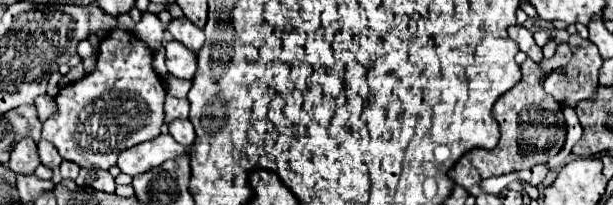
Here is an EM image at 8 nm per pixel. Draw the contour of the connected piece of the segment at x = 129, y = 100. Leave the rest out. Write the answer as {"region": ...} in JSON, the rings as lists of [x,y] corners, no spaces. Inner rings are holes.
{"region":[[[113,29],[99,45],[95,71],[63,87],[55,97],[57,111],[43,123],[41,137],[55,145],[63,159],[73,161],[79,167],[111,169],[113,165],[117,165],[117,157],[121,151],[131,149],[143,141],[151,141],[161,133],[159,129],[163,125],[163,101],[167,93],[161,77],[153,71],[151,63],[153,51],[143,41],[139,41],[131,31]]]}

